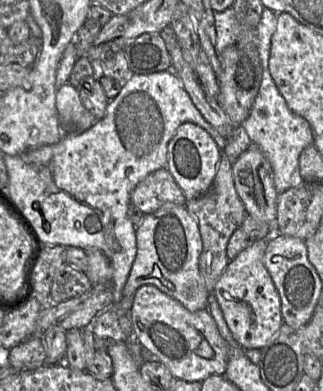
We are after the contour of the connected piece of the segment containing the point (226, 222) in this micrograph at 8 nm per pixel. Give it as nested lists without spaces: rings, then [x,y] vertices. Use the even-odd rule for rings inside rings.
[[[221,154],[216,175],[208,191],[200,197],[188,200],[185,203],[186,209],[198,222],[202,239],[199,270],[209,293],[213,293],[216,283],[230,261],[226,254],[228,241],[233,232],[240,228],[246,215],[248,215],[235,190],[232,165],[226,156]]]

